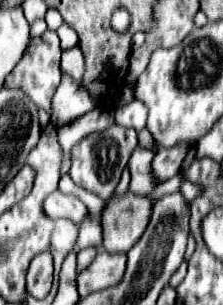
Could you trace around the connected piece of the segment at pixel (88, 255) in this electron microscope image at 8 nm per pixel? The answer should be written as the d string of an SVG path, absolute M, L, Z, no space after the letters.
M93 247L79 251L79 253L77 253L77 271L79 271L79 269L87 269L87 265L93 261L95 255L97 255L97 249L93 249Z

